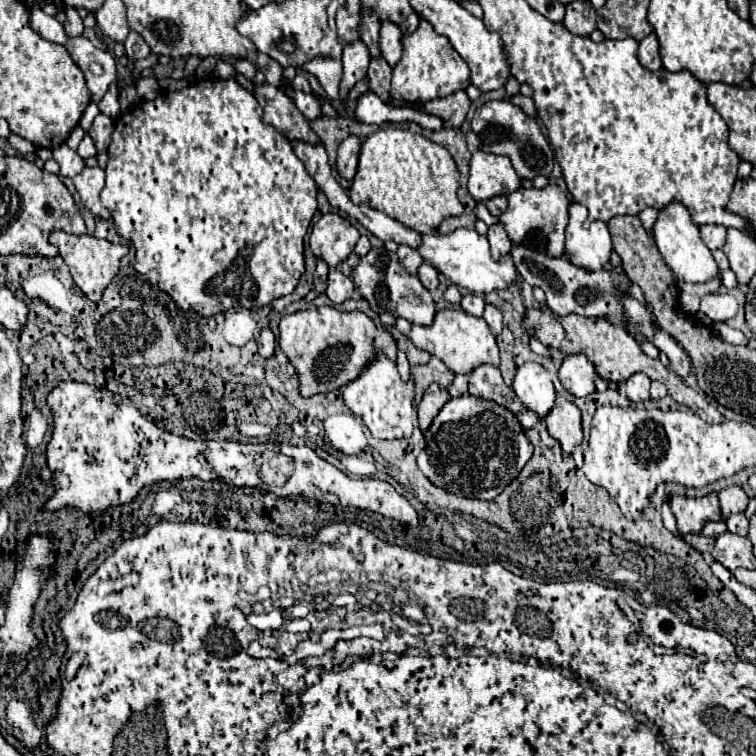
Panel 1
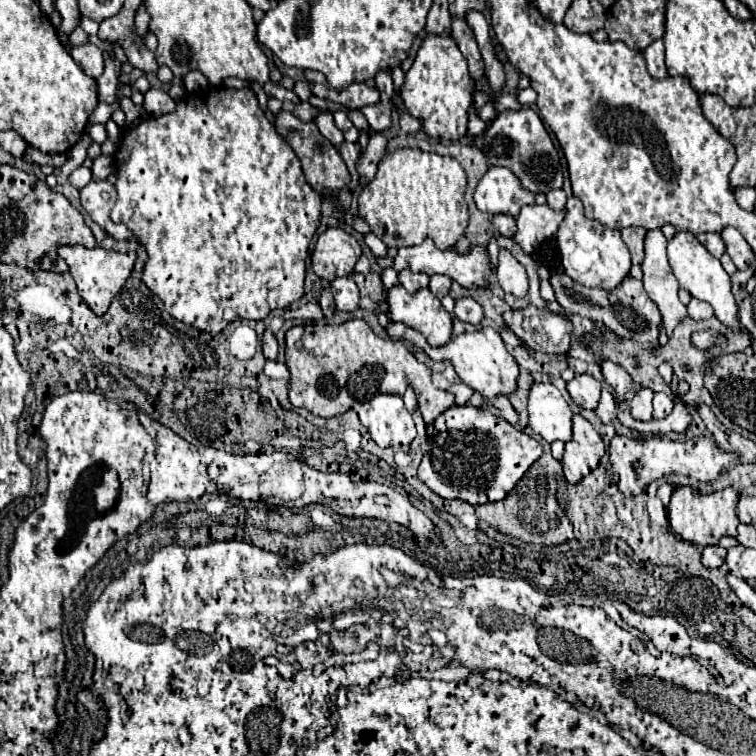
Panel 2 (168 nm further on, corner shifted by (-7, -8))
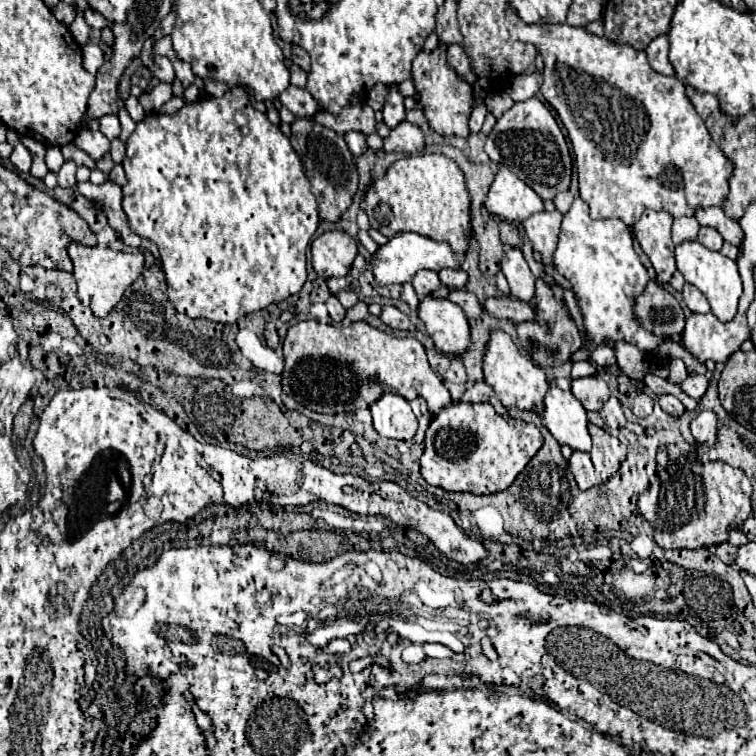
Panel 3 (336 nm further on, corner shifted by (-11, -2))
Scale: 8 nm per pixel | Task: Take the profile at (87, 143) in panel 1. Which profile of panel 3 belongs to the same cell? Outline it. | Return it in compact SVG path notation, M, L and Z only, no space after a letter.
M83 129L79 131L79 135L73 141L79 149L83 149L89 157L93 157L95 161L103 157L103 153L109 151L109 139L101 133L101 131L89 131Z

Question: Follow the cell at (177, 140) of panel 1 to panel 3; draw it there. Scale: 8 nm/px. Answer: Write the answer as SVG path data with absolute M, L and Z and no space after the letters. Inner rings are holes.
M241 87L229 89L223 97L185 103L171 115L155 113L139 121L127 139L123 167L127 173L123 211L129 227L157 243L167 281L165 295L179 313L235 323L243 315L267 309L301 291L307 279L305 251L319 227L317 201L289 137L249 103ZM237 111L245 113L245 125L237 125Z

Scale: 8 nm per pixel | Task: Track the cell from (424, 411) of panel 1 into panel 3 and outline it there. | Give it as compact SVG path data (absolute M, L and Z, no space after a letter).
M299 321L289 327L283 353L283 391L315 413L355 413L357 399L379 399L383 393L395 393L405 399L421 395L431 413L439 413L451 403L449 389L429 367L425 349L415 337L393 337L365 321L355 321L347 327Z

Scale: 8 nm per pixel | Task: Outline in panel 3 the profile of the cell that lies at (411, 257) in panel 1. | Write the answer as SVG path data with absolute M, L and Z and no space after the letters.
M417 271L417 273L415 273L415 279L413 279L411 283L413 283L415 293L417 293L419 297L423 297L423 295L427 295L427 293L433 293L433 291L437 291L437 289L441 287L439 277L437 277L435 271Z

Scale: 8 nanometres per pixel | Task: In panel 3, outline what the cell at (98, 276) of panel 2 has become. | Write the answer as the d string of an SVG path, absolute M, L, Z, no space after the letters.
M71 243L67 251L69 251L69 257L75 265L73 275L77 279L79 299L81 299L83 305L91 307L95 317L105 317L119 303L125 289L143 271L143 253L141 251L121 253L121 251L103 249L103 247L87 247L87 245L81 245L81 243Z

